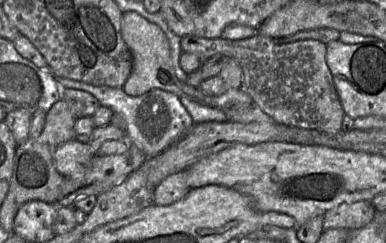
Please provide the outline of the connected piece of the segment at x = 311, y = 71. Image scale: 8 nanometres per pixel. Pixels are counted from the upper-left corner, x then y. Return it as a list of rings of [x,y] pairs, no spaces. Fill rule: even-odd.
[[[260,34],[232,40],[185,35],[180,46],[183,52],[195,54],[202,62],[215,54],[234,58],[243,72],[240,88],[275,122],[328,134],[342,131],[345,112],[327,65],[325,43],[318,40],[279,43]]]

